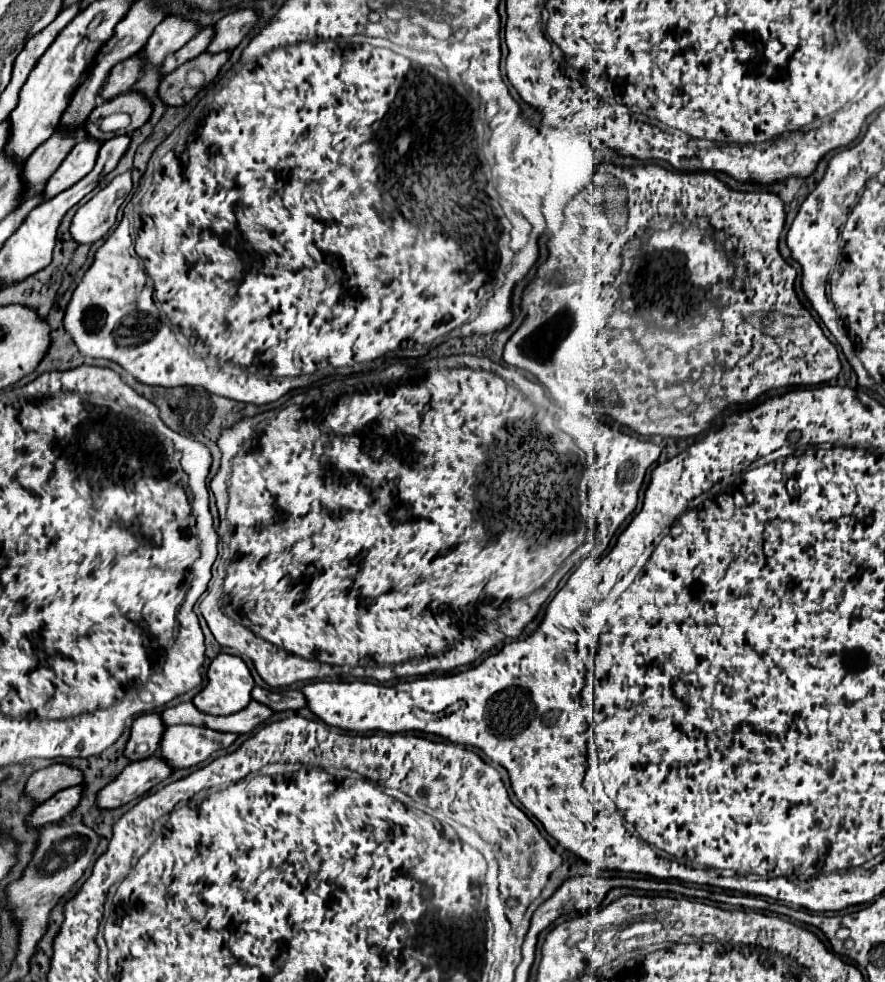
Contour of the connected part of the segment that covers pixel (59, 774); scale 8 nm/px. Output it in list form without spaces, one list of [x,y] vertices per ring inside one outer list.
[[[54,764],[54,766],[48,766],[44,770],[30,774],[24,786],[24,794],[36,804],[40,804],[52,798],[56,792],[70,788],[70,786],[78,786],[80,782],[82,782],[82,776],[78,774],[78,770],[66,764]]]

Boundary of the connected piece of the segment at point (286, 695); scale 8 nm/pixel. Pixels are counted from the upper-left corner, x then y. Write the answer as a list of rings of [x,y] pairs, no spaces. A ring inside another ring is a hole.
[[[254,686],[252,698],[256,702],[262,702],[274,712],[284,712],[284,710],[300,710],[304,708],[304,698],[302,692],[298,690],[264,690],[260,686]]]

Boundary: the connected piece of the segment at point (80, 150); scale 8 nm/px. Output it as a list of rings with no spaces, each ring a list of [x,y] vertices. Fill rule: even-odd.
[[[82,140],[78,146],[74,146],[74,150],[70,150],[70,154],[66,156],[66,162],[62,162],[62,166],[46,182],[44,202],[58,196],[64,190],[68,190],[78,180],[82,180],[94,168],[98,150],[100,150],[98,142]]]

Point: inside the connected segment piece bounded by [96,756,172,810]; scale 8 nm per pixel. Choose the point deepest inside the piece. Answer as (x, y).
(136, 779)

